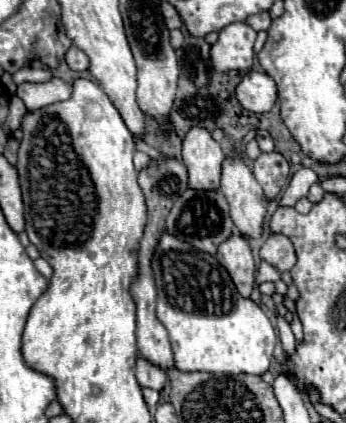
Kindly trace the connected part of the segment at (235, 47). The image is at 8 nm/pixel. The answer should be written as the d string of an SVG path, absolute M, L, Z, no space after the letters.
M231 23L219 31L219 39L211 45L211 63L215 71L249 71L253 65L253 43L257 33L247 23Z

